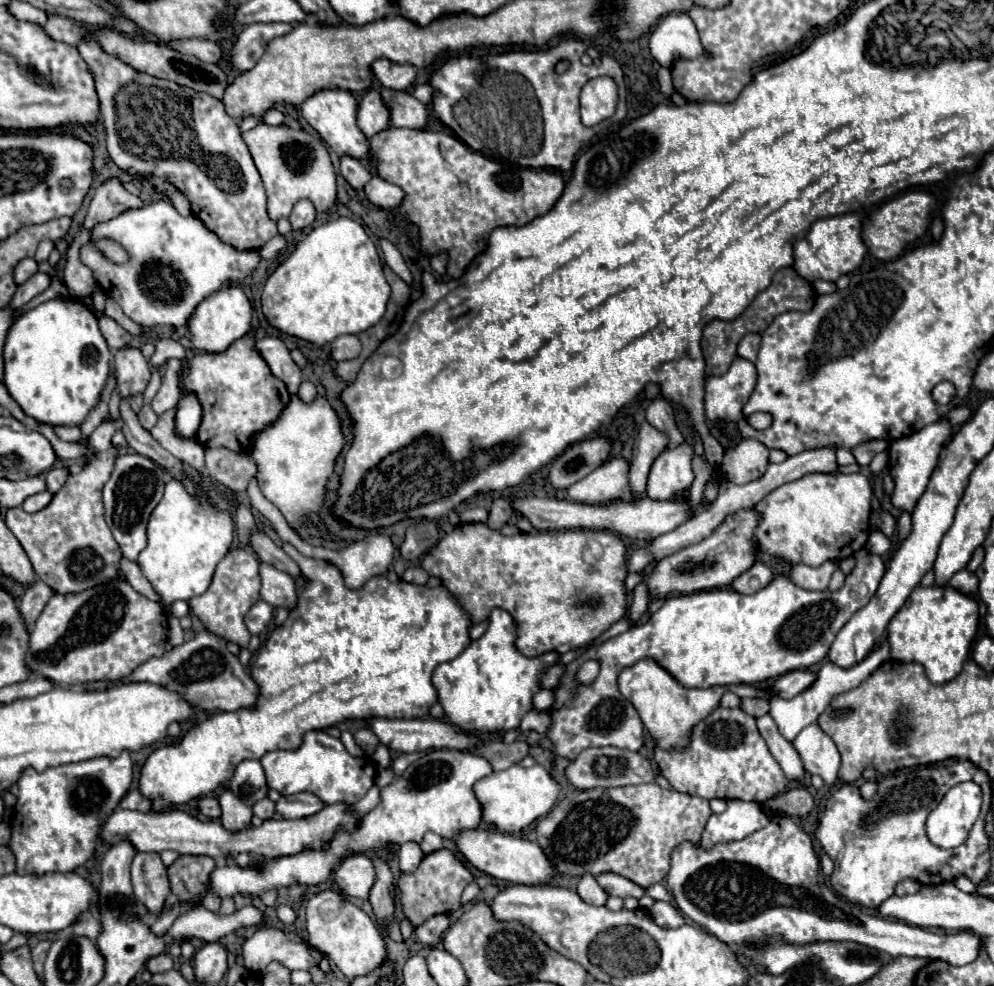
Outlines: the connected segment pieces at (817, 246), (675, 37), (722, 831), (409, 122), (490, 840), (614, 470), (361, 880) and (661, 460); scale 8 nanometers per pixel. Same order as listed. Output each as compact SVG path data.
M848 213L848 215L836 215L828 219L818 219L810 233L794 243L794 269L800 277L806 281L824 279L824 281L836 281L840 275L846 275L860 267L864 261L868 247L864 247L860 227L864 225L866 213Z
M688 13L666 15L650 35L650 53L652 57L670 67L676 59L696 59L704 53L696 25Z
M732 799L728 801L728 809L724 813L712 815L708 819L700 845L704 849L710 849L716 843L744 839L766 825L768 825L768 813L764 811L762 803L756 801L746 803L746 801Z
M380 87L382 97L388 101L392 111L392 127L410 127L410 129L426 129L430 123L428 105L420 103L408 91L392 91Z
M474 829L474 831L462 831L456 837L456 843L458 843L460 853L476 869L488 873L494 879L510 881L516 885L546 885L558 875L556 869L552 867L552 863L548 863L548 857L544 855L544 851L540 851L538 843L514 837L514 835L506 835L500 831Z
M612 459L568 487L568 495L574 501L602 503L610 499L632 501L634 495L628 487L628 463L624 459Z
M364 853L348 857L334 871L334 881L344 895L356 897L356 899L366 899L370 893L370 887L376 881L376 871L374 871L372 859Z
M684 443L676 449L666 449L650 469L646 497L654 501L672 501L678 493L686 493L694 481L690 461L690 443Z

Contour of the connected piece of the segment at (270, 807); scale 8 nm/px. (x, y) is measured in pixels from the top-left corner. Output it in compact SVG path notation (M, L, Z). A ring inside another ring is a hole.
M264 797L264 799L260 799L254 807L252 807L252 811L254 811L254 815L256 817L260 817L262 821L266 821L266 819L272 819L272 815L276 813L276 809L274 809L274 803L268 799L268 797Z

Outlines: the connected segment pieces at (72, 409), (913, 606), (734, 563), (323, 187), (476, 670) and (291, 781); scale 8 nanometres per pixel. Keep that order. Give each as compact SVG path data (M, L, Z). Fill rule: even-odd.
M76 299L46 301L20 315L8 331L4 345L4 385L12 399L16 399L16 403L22 407L22 411L38 423L52 427L80 425L86 415L98 405L108 381L108 371L110 351L98 329L98 319Z
M918 585L904 607L888 623L890 657L900 663L920 663L930 683L946 683L954 679L970 655L972 641L978 629L976 599L952 587L922 587Z
M742 509L742 511L726 517L726 521L704 541L684 547L682 551L658 561L654 573L650 575L650 579L646 579L650 597L668 597L668 593L672 593L672 591L696 593L696 591L704 591L704 589L728 587L738 575L742 575L754 563L756 525L758 525L758 515L752 509Z
M258 125L242 133L242 137L264 181L266 195L268 195L268 215L272 221L278 221L280 217L290 217L292 207L300 199L310 199L318 213L334 207L336 173L334 173L330 153L320 137L304 129L290 129L288 125L278 125L278 127Z
M494 609L490 615L490 625L486 629L486 633L478 639L472 641L470 647L466 651L462 651L462 655L458 655L452 661L446 661L442 665L436 667L434 671L434 685L438 689L438 697L440 703L446 711L448 721L452 721L454 725L458 725L462 731L466 733L492 733L492 731L510 731L516 729L522 715L528 713L532 709L532 697L534 693L540 689L538 687L538 677L556 663L558 655L546 653L540 657L524 657L520 651L516 651L514 647L514 639L516 639L516 621L512 619L512 615L504 609Z
M308 731L298 749L268 751L260 759L260 763L266 771L270 789L276 789L284 797L300 791L310 791L316 797L320 797L326 805L356 803L374 785L374 777L376 777L376 767L372 765L372 761L362 757L352 757L340 739L330 737L324 731Z

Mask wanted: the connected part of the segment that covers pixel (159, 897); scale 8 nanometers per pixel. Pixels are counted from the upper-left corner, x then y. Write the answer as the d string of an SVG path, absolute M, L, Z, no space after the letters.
M138 853L132 861L132 889L134 897L144 903L150 913L158 915L170 893L166 865L158 853Z

